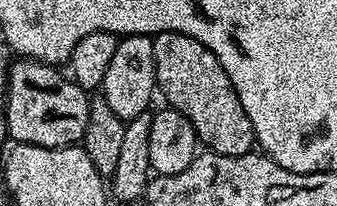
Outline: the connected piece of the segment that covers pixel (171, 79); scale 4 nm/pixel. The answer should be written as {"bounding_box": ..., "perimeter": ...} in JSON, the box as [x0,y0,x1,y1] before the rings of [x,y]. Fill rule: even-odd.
{"bounding_box":[152,32,257,156],"perimeter":[[[159,32],[152,37],[154,46],[154,62],[156,63],[156,86],[159,95],[165,96],[167,107],[176,108],[186,118],[190,118],[190,126],[194,126],[196,139],[207,151],[216,152],[219,156],[244,156],[257,147],[254,126],[250,118],[246,118],[246,110],[242,110],[242,102],[218,58],[202,42],[190,38],[181,32]]]}

